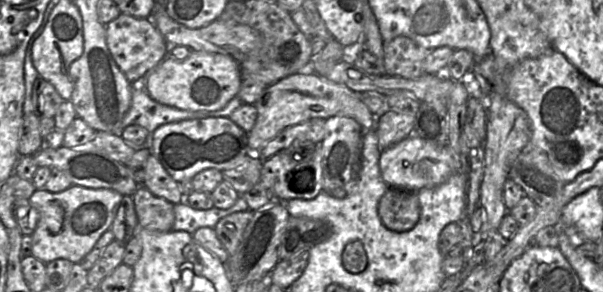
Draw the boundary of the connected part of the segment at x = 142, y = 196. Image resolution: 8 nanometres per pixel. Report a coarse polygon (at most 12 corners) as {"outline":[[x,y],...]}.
{"outline":[[140,185],[133,194],[138,225],[173,230],[173,204]]}

